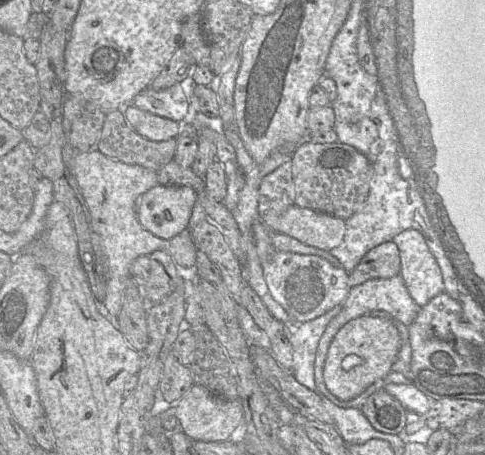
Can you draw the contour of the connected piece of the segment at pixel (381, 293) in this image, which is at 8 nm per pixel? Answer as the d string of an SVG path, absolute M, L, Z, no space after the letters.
M400 275L393 276L386 279L370 279L365 281L362 284L356 285L349 290L349 293L343 303L341 304L340 312L333 317L327 324L316 349L316 354L314 358L314 382L318 390L334 405L341 408L356 408L360 409L364 402L369 396L374 394L380 389L383 389L387 384L385 380L377 380L371 386L369 386L365 391L363 391L357 397L351 400L340 400L335 397L327 389L324 378L323 378L323 369L324 362L328 348L331 341L333 340L336 333L350 320L355 319L359 316L370 314L372 312L386 313L394 322L401 322L405 326L410 327L414 319L416 318L420 306L411 298L406 285Z

